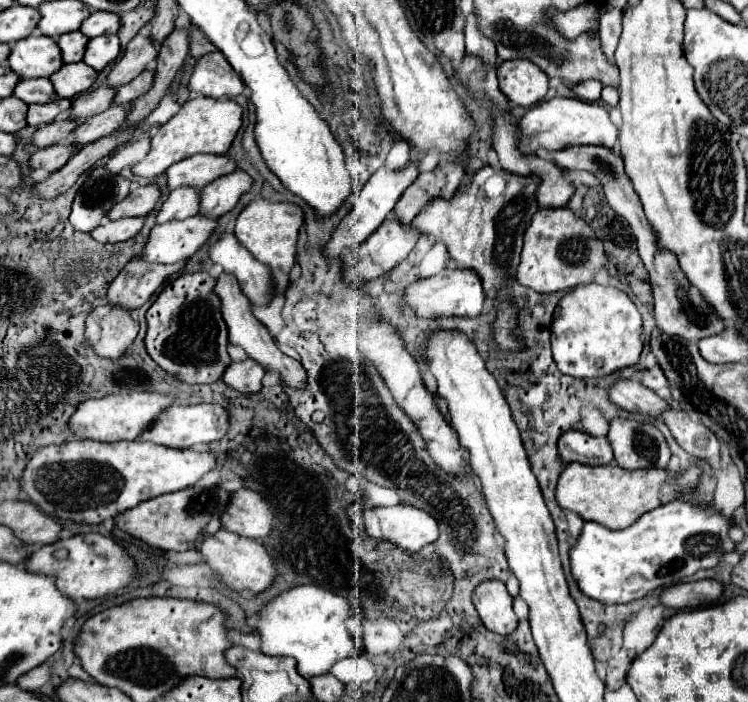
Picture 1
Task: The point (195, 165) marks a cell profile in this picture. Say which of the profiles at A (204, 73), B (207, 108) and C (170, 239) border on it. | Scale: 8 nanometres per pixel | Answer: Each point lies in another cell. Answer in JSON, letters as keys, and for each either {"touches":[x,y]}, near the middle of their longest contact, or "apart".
{"A":"apart","B":{"touches":[192,157]},"C":"apart"}

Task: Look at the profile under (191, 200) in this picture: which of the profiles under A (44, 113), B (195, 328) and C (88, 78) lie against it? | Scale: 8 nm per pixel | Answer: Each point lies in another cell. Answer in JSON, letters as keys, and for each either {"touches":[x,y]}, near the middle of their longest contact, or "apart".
{"A":"apart","B":"apart","C":"apart"}

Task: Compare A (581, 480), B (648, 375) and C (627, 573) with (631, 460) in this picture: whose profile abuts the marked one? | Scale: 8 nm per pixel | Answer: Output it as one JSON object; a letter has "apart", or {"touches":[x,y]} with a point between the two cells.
{"A":{"touches":[637,468]},"B":"apart","C":"apart"}

